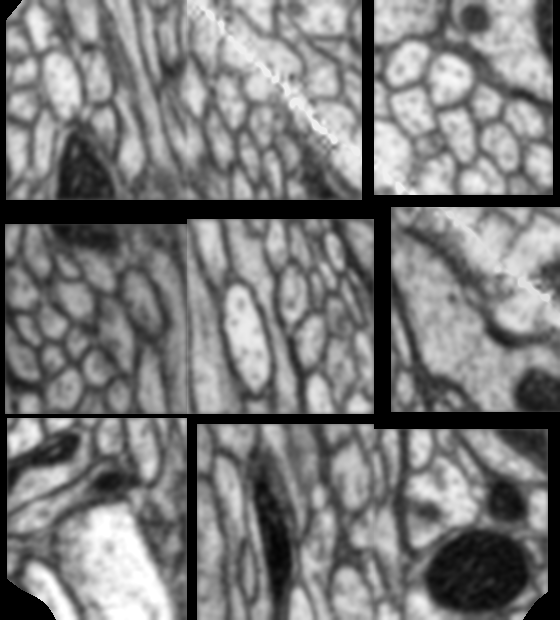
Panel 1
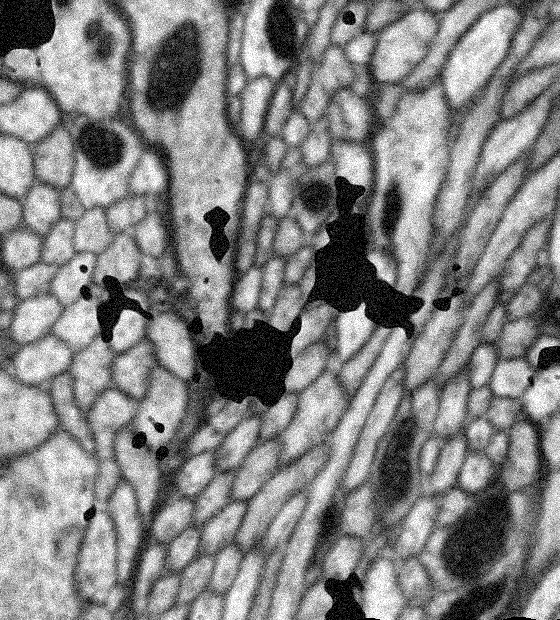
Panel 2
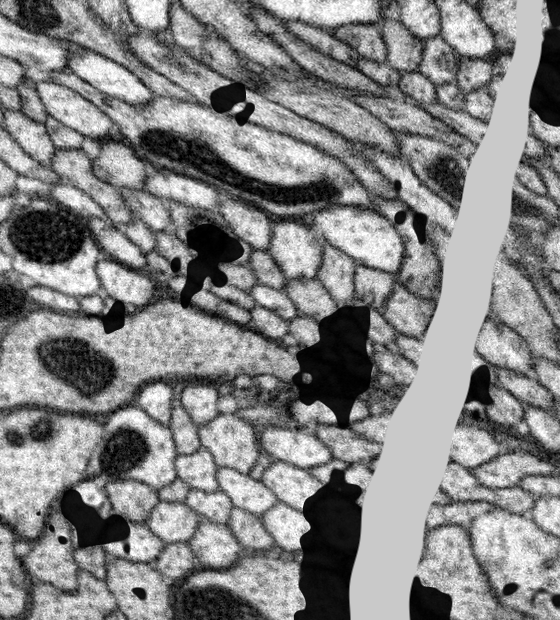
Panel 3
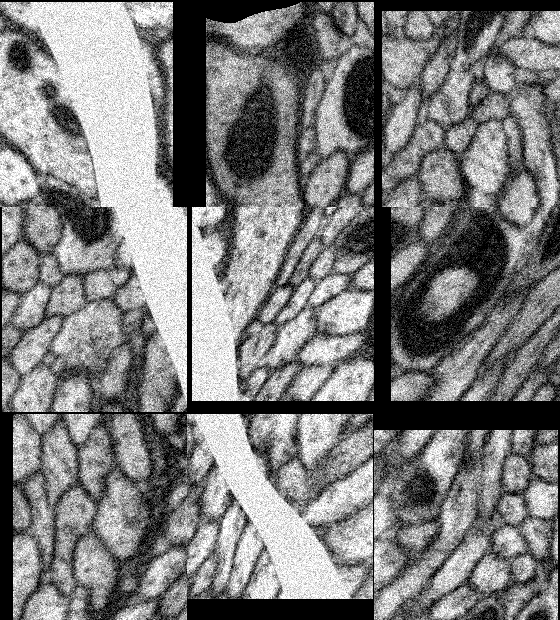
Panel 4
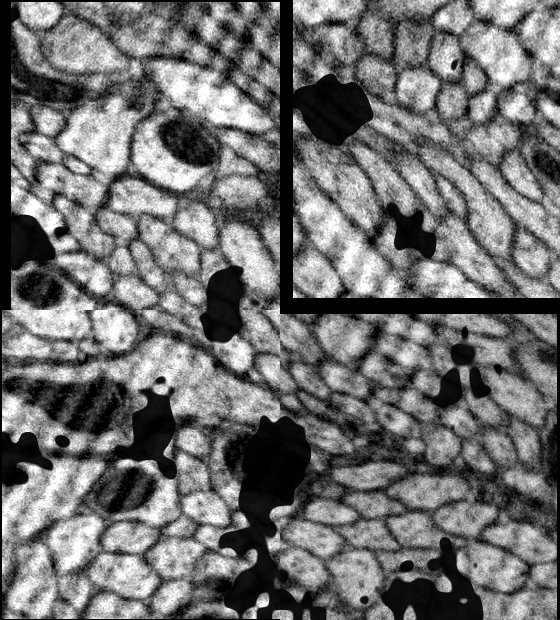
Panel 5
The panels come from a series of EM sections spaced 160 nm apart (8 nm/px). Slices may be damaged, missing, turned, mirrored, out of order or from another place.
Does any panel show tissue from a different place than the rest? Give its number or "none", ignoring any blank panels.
none

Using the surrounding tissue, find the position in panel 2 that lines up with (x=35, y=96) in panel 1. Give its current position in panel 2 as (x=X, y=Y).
(x=394, y=596)

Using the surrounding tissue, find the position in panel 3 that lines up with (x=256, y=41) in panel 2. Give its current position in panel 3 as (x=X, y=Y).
(x=61, y=272)

